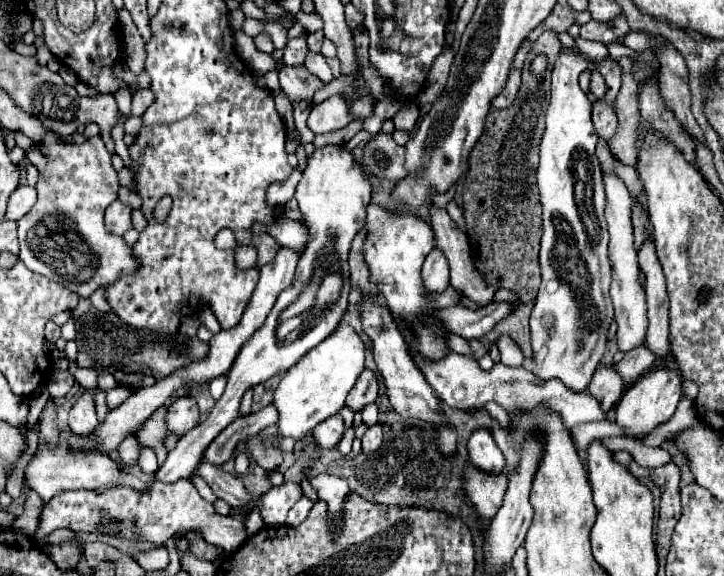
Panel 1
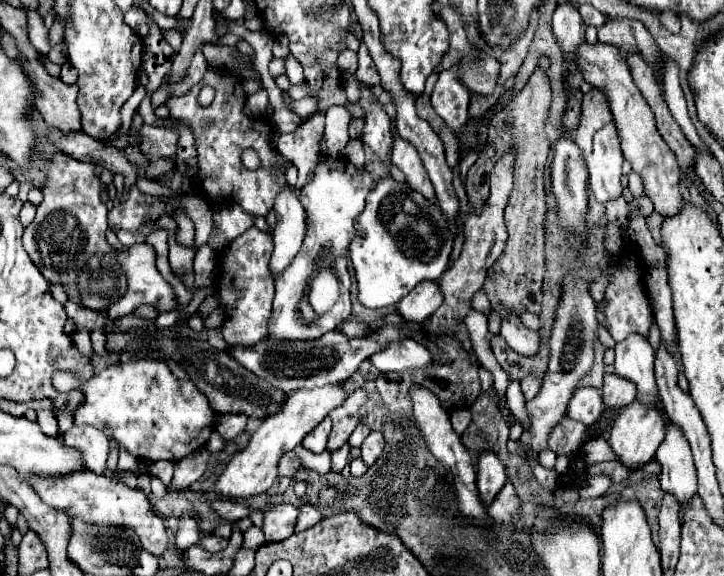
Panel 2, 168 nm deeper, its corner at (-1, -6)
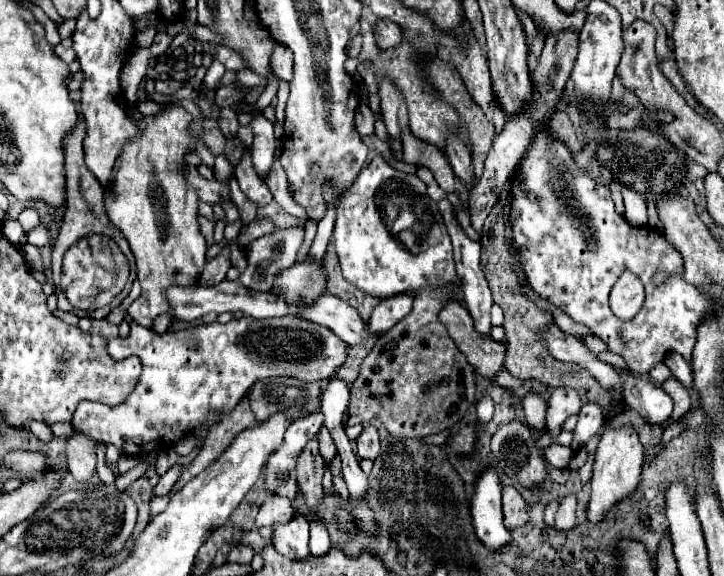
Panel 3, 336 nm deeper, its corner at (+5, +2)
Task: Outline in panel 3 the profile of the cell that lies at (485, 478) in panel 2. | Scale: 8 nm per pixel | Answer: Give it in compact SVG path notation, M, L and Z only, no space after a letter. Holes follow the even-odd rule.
M487 469L479 481L471 501L471 517L477 539L493 553L511 543L511 535L503 525L501 483L493 469Z

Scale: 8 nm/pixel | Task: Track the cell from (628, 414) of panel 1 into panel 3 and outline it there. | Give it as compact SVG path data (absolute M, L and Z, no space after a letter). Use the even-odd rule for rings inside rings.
M631 425L623 427L605 427L601 441L597 445L595 463L593 463L593 477L591 477L591 499L587 505L587 519L591 523L601 523L607 519L607 513L621 503L623 499L631 497L631 493L641 483L641 467L643 467L643 447L639 443L639 435Z

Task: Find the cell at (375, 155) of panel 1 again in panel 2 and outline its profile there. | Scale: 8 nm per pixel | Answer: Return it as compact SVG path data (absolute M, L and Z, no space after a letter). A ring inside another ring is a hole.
M483 289L474 295L471 304L473 309L481 311L485 316L487 316L491 310L490 301Z

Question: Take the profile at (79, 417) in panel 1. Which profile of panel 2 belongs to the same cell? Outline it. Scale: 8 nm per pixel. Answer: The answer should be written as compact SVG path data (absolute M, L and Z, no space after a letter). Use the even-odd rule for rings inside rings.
M73 425L65 435L65 445L75 447L83 453L85 465L89 471L99 475L107 473L107 455L109 455L109 441L101 429L91 425Z

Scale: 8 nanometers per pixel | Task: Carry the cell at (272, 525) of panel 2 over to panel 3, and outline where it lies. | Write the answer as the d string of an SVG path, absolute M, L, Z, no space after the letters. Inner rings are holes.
M297 515L285 525L275 525L273 537L275 551L287 559L309 559L309 523L303 515Z

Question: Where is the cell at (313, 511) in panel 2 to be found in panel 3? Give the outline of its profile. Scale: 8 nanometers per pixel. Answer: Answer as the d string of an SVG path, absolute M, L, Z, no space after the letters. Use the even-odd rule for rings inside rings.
M321 521L311 523L309 547L311 547L311 555L321 555L321 557L325 557L325 553L331 551L331 541L329 541L327 529L325 529L325 525Z

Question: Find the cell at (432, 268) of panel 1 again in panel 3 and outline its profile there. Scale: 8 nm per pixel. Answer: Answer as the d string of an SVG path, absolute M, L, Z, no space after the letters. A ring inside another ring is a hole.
M407 293L397 295L393 299L383 299L375 307L375 311L369 319L369 333L373 337L379 337L381 333L389 331L393 325L397 325L407 315L407 311L411 311L411 305L413 305L413 299Z

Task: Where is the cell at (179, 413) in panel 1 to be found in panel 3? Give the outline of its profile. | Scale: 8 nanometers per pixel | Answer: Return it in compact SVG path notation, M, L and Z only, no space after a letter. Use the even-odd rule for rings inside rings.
M243 317L239 321L231 319L229 323L209 323L203 327L183 329L183 331L167 331L165 335L157 335L151 329L141 327L139 323L131 321L131 333L125 339L111 339L107 345L109 355L115 361L125 357L137 355L143 363L143 373L135 391L127 397L125 403L117 407L109 407L95 401L81 401L73 413L73 427L79 433L89 435L95 441L111 443L125 455L145 455L145 453L163 453L173 447L175 441L189 435L195 427L203 423L203 417L213 411L221 409L223 415L229 413L239 399L245 397L249 387L265 377L295 377L301 381L325 381L331 379L337 369L347 359L347 345L333 335L333 331L299 319L299 317L273 317L273 319L253 319Z

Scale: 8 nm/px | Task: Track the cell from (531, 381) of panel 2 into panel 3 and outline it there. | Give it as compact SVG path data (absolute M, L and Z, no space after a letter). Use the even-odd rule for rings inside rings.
M529 393L523 399L523 411L525 411L527 425L537 433L537 437L541 437L545 425L545 399L541 395Z

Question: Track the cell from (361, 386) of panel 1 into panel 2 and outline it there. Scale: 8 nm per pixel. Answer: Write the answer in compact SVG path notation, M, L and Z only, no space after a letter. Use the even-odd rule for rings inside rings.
M359 387L347 397L347 401L341 407L331 411L329 417L333 421L333 429L331 429L329 443L327 443L329 451L335 451L343 443L347 443L349 435L353 433L353 429L361 421L361 407L365 405L365 401L367 401L367 393Z

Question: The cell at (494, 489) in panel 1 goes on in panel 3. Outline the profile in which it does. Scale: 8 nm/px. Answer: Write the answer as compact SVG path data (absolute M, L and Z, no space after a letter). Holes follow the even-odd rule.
M503 487L503 515L507 529L523 527L529 521L527 503L515 487Z

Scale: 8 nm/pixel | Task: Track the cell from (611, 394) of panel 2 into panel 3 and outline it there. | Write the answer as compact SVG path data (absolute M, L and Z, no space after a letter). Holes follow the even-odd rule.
M595 403L583 405L581 411L579 411L579 421L573 429L573 441L571 441L569 447L573 451L581 449L585 445L585 441L589 441L595 433L601 431L603 423L605 423L605 415L603 415L599 405L595 405Z

